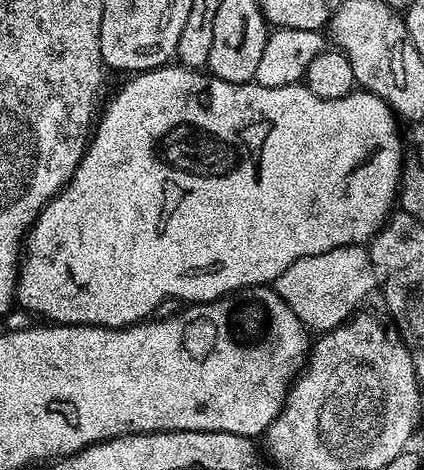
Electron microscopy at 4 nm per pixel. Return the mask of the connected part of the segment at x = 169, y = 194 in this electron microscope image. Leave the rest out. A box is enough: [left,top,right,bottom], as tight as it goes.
[17,64,405,330]

